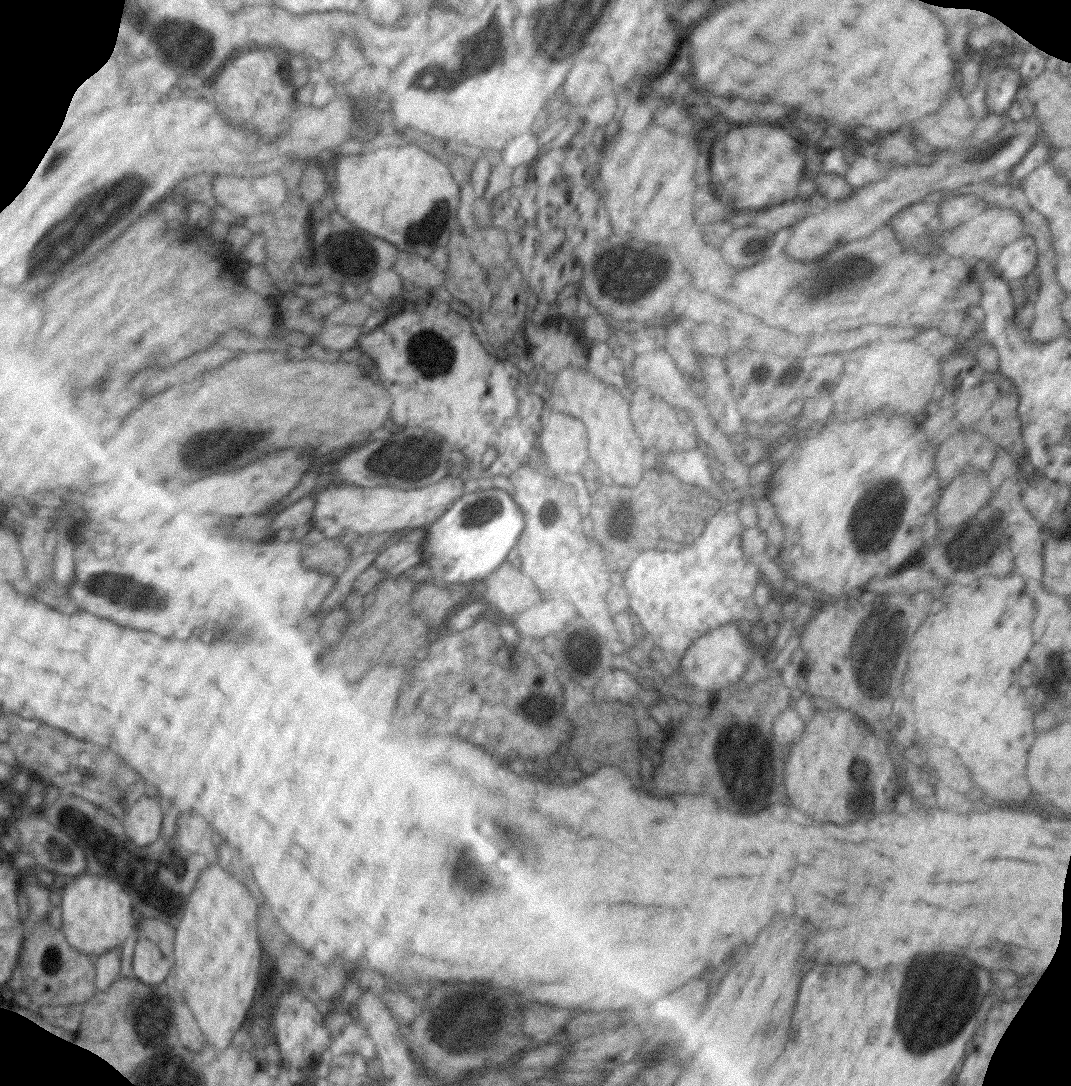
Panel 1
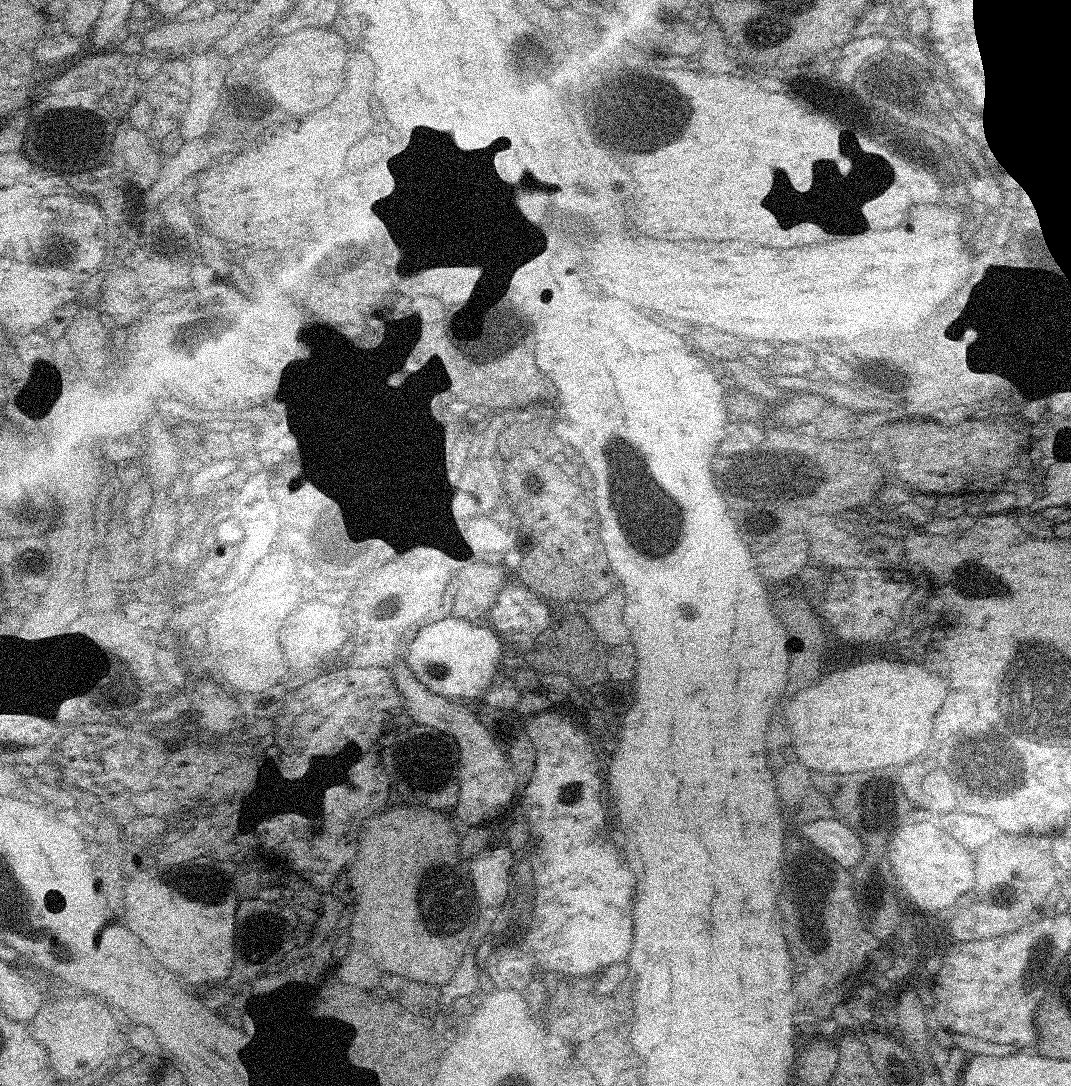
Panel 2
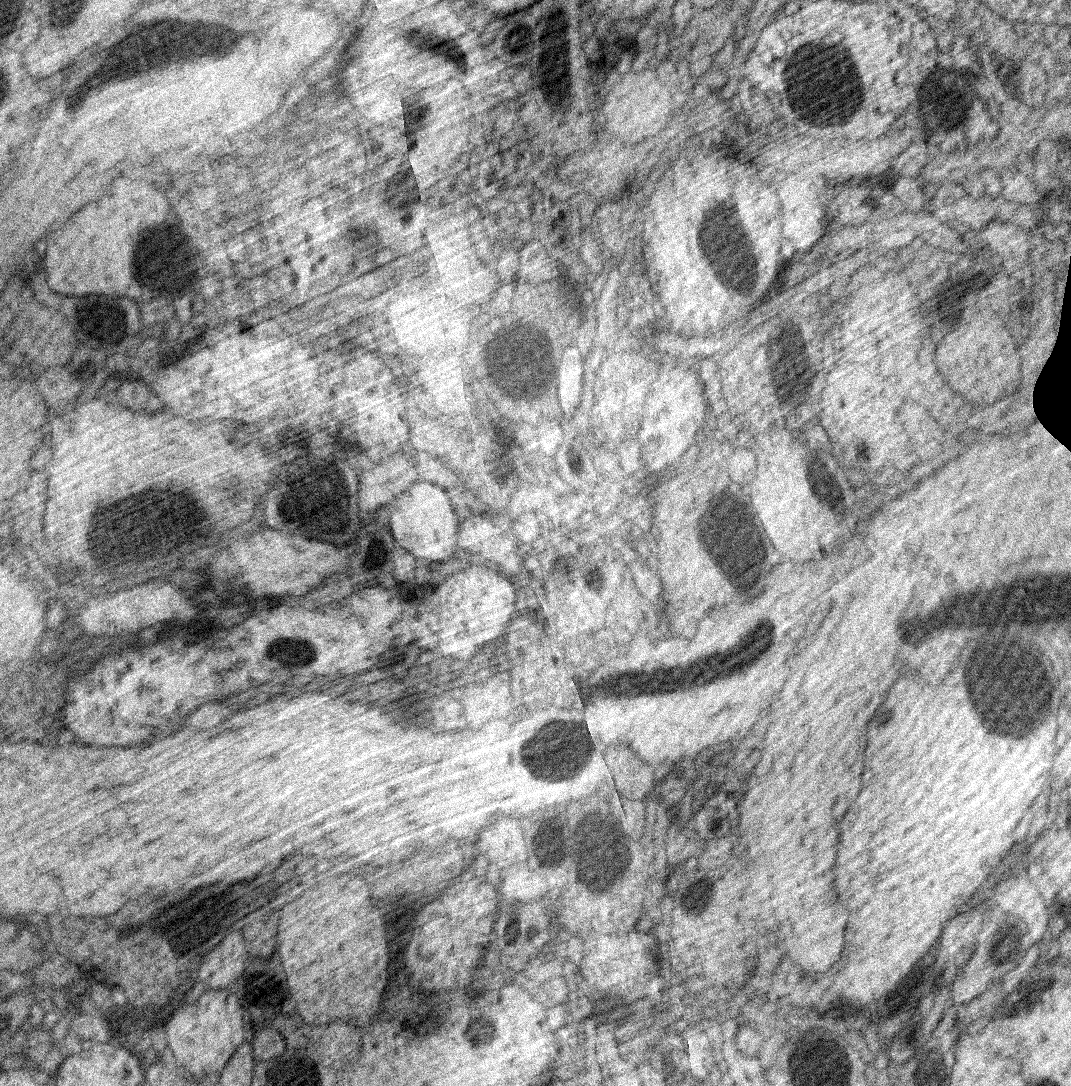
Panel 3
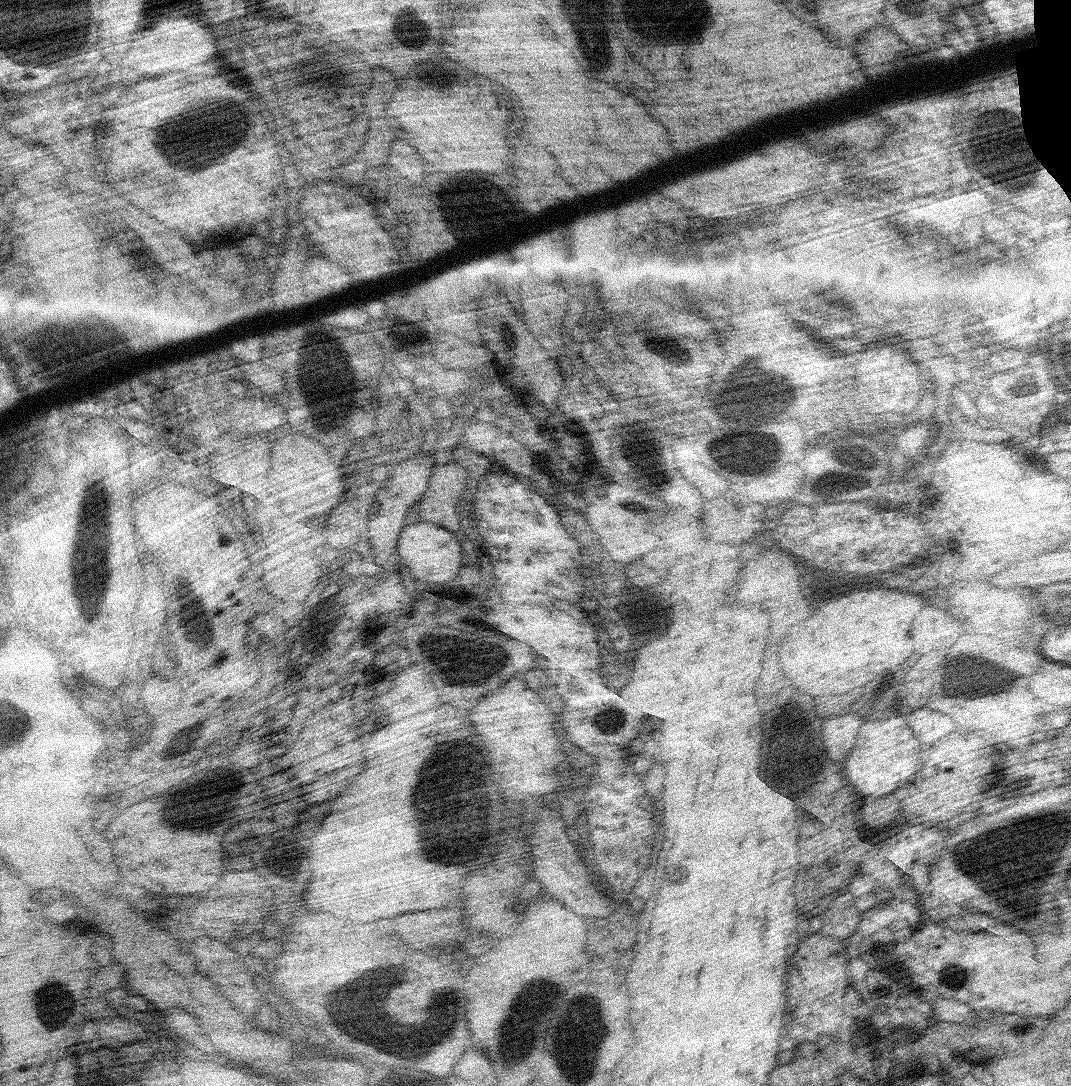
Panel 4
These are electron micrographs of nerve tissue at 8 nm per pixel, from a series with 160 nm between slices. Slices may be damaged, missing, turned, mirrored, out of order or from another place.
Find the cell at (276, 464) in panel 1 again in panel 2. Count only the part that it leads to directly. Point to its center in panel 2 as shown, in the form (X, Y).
(492, 870)

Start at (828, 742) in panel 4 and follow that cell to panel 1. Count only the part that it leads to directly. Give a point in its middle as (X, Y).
(145, 824)

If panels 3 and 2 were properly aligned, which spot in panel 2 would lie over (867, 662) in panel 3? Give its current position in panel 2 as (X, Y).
(611, 232)

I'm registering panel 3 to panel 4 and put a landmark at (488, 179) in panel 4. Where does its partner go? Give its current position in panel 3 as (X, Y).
(769, 547)

